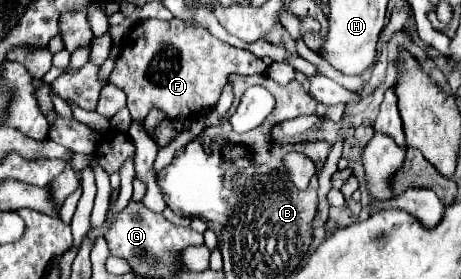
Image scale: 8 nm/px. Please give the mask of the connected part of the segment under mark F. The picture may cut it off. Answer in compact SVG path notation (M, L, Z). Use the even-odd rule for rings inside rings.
M148 18L138 22L130 34L122 40L120 56L116 58L116 66L110 74L110 84L118 86L120 90L126 92L128 96L128 110L134 120L144 120L144 116L156 106L164 110L168 116L200 116L206 108L214 108L222 88L228 82L228 76L234 72L244 72L244 74L264 74L264 62L256 58L248 50L238 50L230 44L220 42L214 38L206 28L196 26L196 24L184 24L182 20L174 18L170 22L158 20L158 18Z

